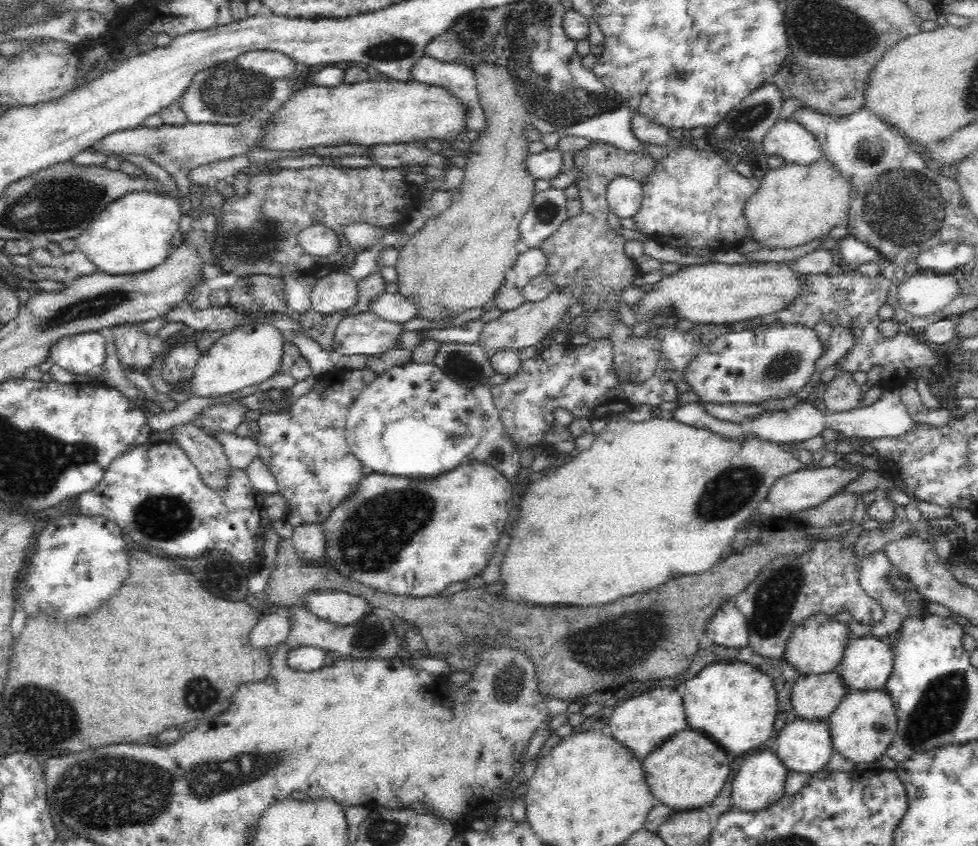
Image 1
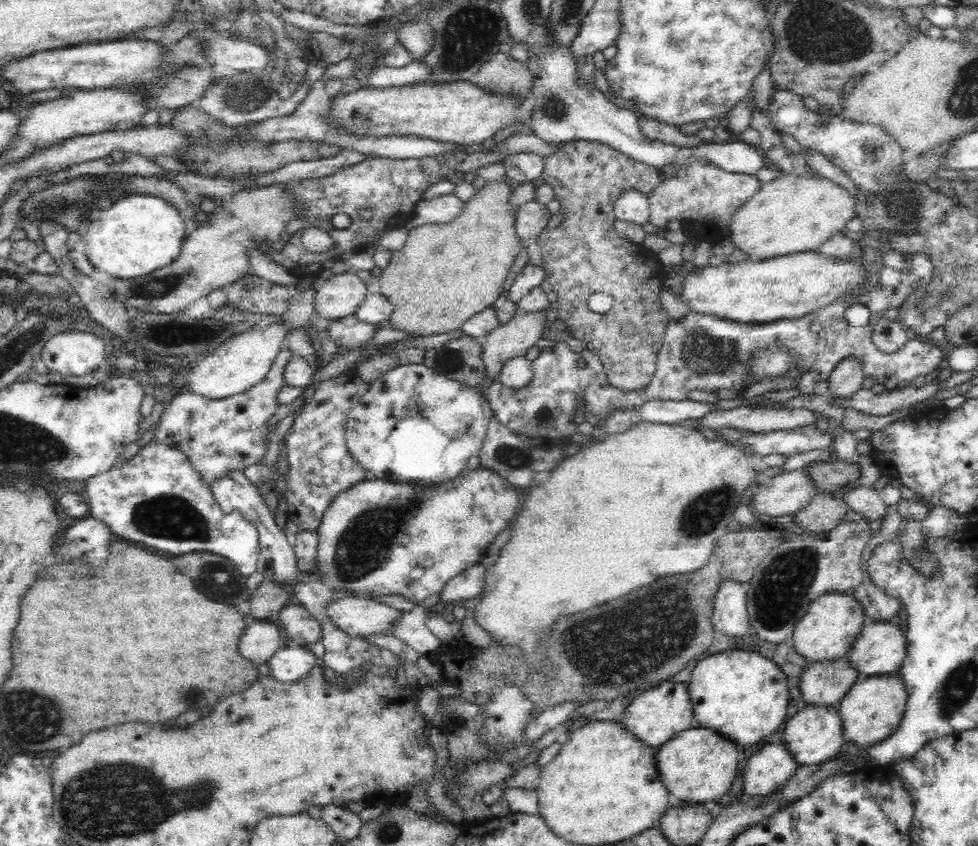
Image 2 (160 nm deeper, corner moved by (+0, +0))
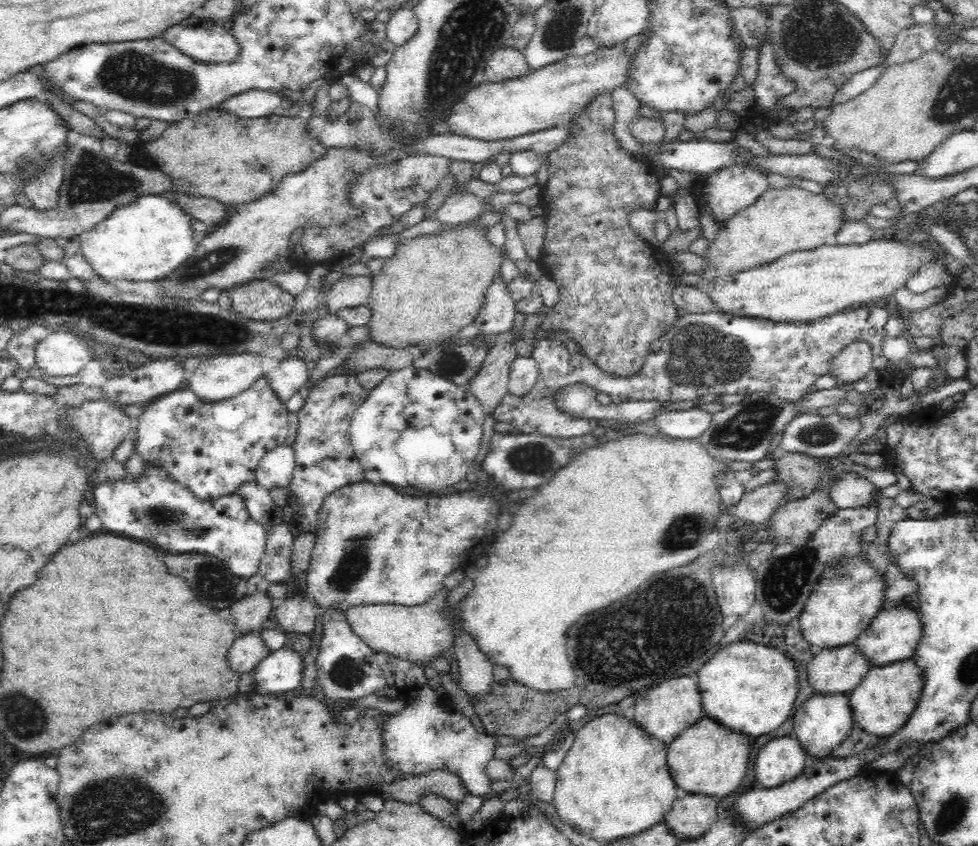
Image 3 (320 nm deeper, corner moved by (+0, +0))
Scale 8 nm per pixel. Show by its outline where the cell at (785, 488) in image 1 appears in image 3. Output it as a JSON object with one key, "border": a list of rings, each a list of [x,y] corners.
{"border":[[[782,482],[758,486],[745,492],[734,506],[726,508],[726,513],[751,527],[760,526],[768,522],[774,510],[785,502],[783,499],[786,491],[787,487]]]}

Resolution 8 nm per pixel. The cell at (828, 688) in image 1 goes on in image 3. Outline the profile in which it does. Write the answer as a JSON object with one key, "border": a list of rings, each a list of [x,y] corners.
{"border":[[[853,643],[815,651],[807,668],[808,682],[822,695],[850,693],[867,675],[872,664]]]}

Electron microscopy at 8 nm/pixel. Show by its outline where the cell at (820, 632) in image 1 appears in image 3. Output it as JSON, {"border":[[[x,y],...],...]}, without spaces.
{"border":[[[863,545],[862,556],[856,556],[848,562],[842,562],[840,567],[834,566],[822,572],[814,584],[799,619],[803,639],[811,644],[813,650],[822,651],[853,643],[885,608],[885,576],[871,567],[865,549],[866,546]]]}

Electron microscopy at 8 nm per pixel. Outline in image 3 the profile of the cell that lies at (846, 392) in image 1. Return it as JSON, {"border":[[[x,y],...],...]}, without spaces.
{"border":[[[862,341],[851,343],[834,358],[829,374],[836,376],[838,384],[863,380],[873,368],[873,358],[874,354],[869,343]]]}

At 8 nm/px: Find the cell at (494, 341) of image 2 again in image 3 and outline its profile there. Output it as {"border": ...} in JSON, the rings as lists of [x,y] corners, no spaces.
{"border":[[[512,344],[494,346],[489,349],[480,372],[469,383],[470,392],[477,398],[486,417],[493,416],[509,393],[509,367],[516,358]]]}

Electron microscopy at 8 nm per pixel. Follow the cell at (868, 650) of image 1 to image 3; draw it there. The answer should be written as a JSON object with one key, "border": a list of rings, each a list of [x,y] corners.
{"border":[[[902,603],[885,606],[871,621],[862,634],[857,637],[853,644],[860,652],[866,655],[872,666],[884,666],[885,664],[897,663],[906,658],[912,658],[915,648],[922,636],[923,625],[919,619],[919,609],[905,606]]]}

